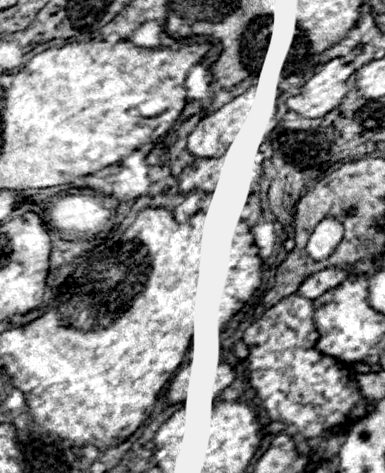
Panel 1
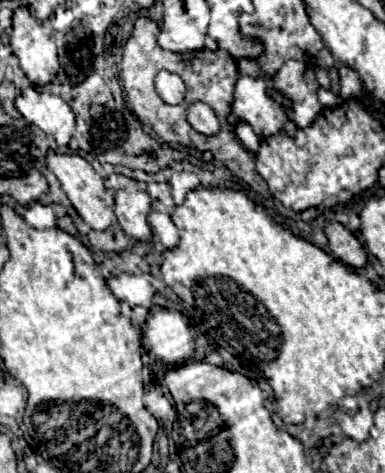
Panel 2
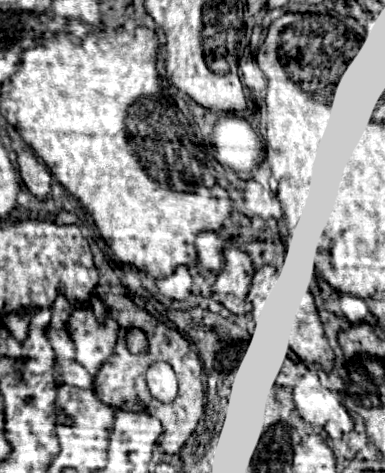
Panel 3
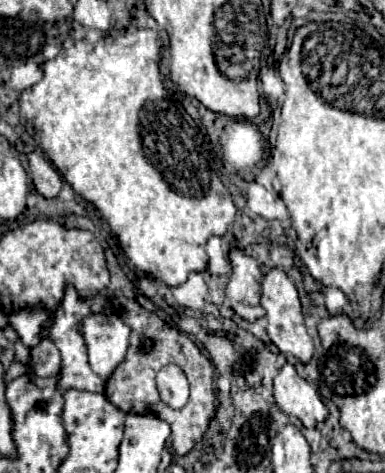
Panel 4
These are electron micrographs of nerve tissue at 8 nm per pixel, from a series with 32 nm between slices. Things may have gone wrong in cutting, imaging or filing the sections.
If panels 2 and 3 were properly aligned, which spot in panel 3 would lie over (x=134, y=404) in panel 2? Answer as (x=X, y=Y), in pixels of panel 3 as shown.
(x=277, y=84)

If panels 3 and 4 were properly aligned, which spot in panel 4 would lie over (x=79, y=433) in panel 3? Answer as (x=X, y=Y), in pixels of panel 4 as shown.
(x=89, y=437)

